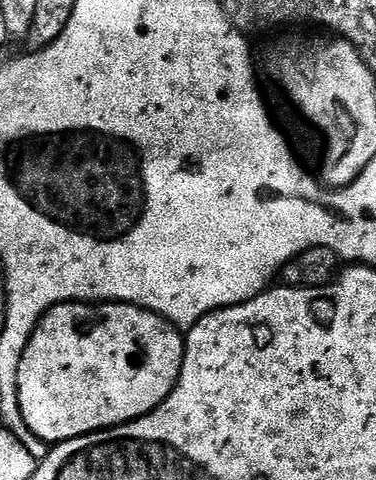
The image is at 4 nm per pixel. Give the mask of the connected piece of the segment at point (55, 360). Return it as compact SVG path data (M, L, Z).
M63 302L50 308L36 325L36 331L30 336L22 352L22 360L18 364L16 377L18 404L30 432L34 432L34 436L38 436L44 442L55 444L71 438L80 438L84 434L93 434L96 430L109 430L112 426L120 426L124 422L133 422L135 418L146 416L154 408L158 408L158 404L162 404L178 384L184 363L184 340L185 335L171 322L167 322L161 314L144 310L140 306L132 306L129 302L102 302L99 305L87 302Z

